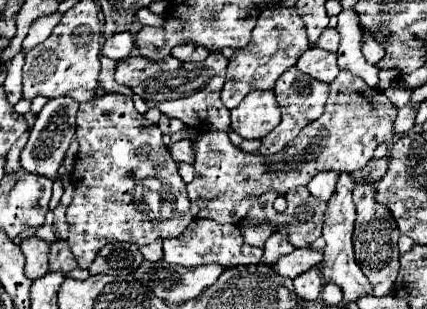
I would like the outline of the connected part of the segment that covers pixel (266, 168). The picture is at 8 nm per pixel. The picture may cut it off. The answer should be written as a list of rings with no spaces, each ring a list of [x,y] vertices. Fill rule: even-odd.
[[[341,70],[339,76],[329,84],[329,90],[331,92],[323,116],[307,124],[299,136],[277,154],[263,156],[255,152],[243,152],[231,144],[225,132],[201,134],[193,142],[195,178],[191,184],[187,184],[191,214],[195,218],[209,218],[221,224],[237,224],[247,216],[263,192],[275,190],[285,194],[293,188],[307,186],[309,180],[323,170],[361,170],[373,158],[373,152],[379,144],[393,140],[397,106],[389,102],[381,90],[367,86],[349,70]],[[331,110],[335,110],[333,115],[329,113]]]

